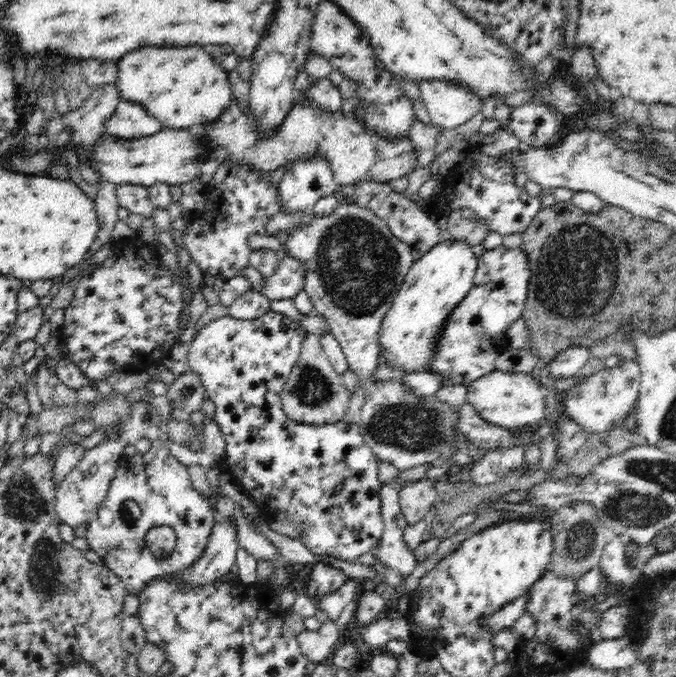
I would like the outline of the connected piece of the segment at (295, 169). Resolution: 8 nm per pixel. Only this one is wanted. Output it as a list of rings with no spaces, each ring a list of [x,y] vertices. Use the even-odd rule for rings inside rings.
[[[300,157],[296,159],[284,173],[283,178],[277,184],[278,203],[284,211],[306,211],[311,209],[320,198],[336,194],[340,189],[334,181],[330,163],[326,157]]]

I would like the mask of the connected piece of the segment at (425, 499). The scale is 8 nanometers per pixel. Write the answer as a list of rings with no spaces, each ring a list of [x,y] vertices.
[[[422,478],[414,483],[403,485],[400,490],[400,508],[408,526],[424,520],[432,505],[438,502],[436,484],[438,481]]]

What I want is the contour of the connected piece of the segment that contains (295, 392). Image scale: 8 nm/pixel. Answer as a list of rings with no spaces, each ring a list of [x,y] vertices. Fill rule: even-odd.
[[[308,333],[302,343],[298,362],[280,392],[281,407],[288,419],[302,424],[324,425],[342,422],[350,403],[350,393],[326,357],[320,336]]]

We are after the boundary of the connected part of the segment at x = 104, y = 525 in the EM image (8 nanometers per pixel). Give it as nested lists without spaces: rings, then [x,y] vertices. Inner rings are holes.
[[[156,439],[149,443],[145,451],[121,459],[106,497],[100,504],[96,516],[88,523],[85,537],[88,546],[103,560],[102,564],[120,577],[127,594],[139,596],[152,580],[164,579],[168,574],[186,570],[190,564],[194,564],[194,560],[202,556],[215,525],[215,512],[212,507],[209,500],[192,487],[187,465],[170,453],[165,442]],[[154,526],[164,526],[164,528],[170,526],[176,533],[176,546],[166,559],[157,559],[146,544],[146,534]]]

